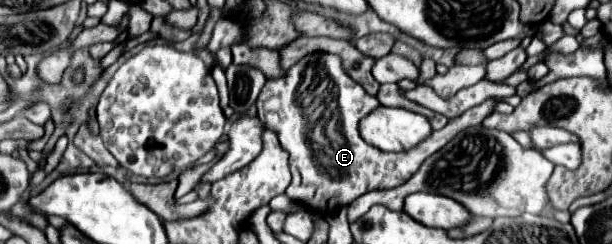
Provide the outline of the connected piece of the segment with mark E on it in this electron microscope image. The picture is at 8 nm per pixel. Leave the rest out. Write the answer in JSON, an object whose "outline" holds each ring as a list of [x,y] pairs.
{"outline":[[[309,54],[287,70],[285,78],[267,80],[257,98],[257,116],[265,122],[267,130],[273,130],[281,148],[289,152],[291,184],[287,196],[295,202],[303,202],[311,214],[327,218],[337,212],[339,206],[349,206],[361,194],[377,188],[395,188],[405,184],[419,166],[449,140],[453,140],[465,128],[481,124],[493,110],[497,100],[485,100],[457,118],[451,118],[445,128],[425,138],[421,146],[407,152],[383,152],[369,146],[359,134],[359,120],[373,112],[379,102],[369,96],[351,76],[343,70],[341,58],[335,54]]]}

